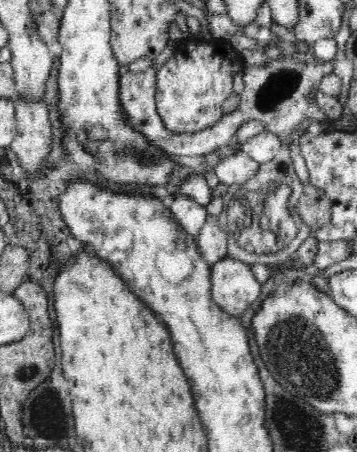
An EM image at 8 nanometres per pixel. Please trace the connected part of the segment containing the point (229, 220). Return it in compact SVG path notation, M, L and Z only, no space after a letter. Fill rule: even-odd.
M283 147L271 161L261 163L254 177L245 184L235 183L229 186L227 194L222 197L223 211L218 215L219 226L228 235L227 254L229 258L241 260L249 265L279 264L282 260L293 257L301 243L313 234L297 212L296 206L299 204L299 197L305 194L305 186L302 185L296 174L289 148Z

